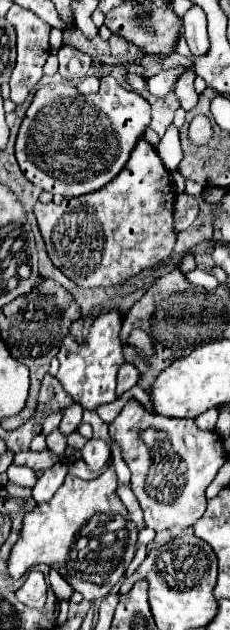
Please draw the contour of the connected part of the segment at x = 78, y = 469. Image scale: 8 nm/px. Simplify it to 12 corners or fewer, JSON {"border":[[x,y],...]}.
{"border":[[82,459],[68,464],[68,473],[92,480],[104,473],[108,464],[100,471],[92,472]]}

